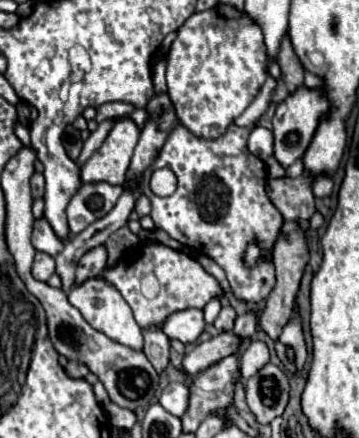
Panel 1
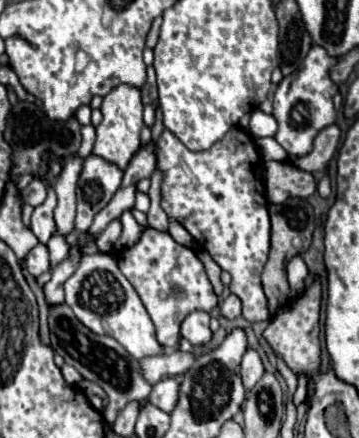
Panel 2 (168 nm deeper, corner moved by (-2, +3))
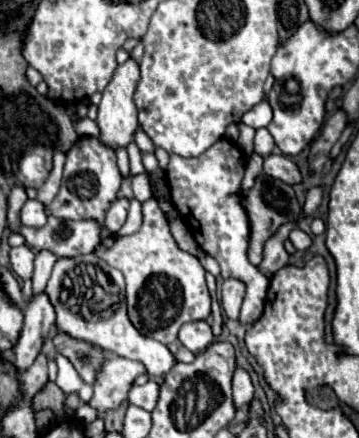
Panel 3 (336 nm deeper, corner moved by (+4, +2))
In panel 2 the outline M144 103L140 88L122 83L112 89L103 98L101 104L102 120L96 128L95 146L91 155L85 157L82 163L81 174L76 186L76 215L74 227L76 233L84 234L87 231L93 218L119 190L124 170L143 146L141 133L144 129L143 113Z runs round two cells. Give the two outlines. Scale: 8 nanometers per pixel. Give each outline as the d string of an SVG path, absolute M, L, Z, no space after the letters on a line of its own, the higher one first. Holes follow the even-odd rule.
M122 83L122 85L112 89L103 98L101 104L102 120L96 128L97 139L95 140L92 153L99 155L102 159L107 159L107 162L115 163L115 166L125 170L131 159L133 159L134 154L143 146L141 141L141 133L144 129L143 110L144 103L142 102L140 88L128 83Z
M91 153L82 163L81 174L76 186L76 233L84 234L93 218L119 190L124 170L115 163Z

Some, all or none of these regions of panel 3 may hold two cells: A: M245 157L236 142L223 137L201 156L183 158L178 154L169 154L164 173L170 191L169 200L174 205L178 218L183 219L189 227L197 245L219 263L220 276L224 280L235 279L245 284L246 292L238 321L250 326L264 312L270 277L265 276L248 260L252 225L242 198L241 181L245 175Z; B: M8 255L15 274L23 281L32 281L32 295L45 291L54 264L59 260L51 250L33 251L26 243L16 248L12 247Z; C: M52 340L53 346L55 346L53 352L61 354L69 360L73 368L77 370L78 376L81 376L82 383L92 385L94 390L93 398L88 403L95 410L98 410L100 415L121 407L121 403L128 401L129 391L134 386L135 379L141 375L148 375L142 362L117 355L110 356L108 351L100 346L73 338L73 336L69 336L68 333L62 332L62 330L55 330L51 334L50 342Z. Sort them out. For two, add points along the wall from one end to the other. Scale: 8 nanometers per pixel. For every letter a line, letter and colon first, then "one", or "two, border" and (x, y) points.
A: one
B: two, border (36, 251), (33, 265), (31, 279)
C: two, border (109, 355), (95, 382), (91, 384)

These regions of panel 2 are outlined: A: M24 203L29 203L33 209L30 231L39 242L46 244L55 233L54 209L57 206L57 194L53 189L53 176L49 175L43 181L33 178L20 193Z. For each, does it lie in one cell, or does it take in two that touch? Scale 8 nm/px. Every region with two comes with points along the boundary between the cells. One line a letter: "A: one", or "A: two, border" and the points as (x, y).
A: two, border (44, 181), (47, 188), (46, 196), (34, 207)

